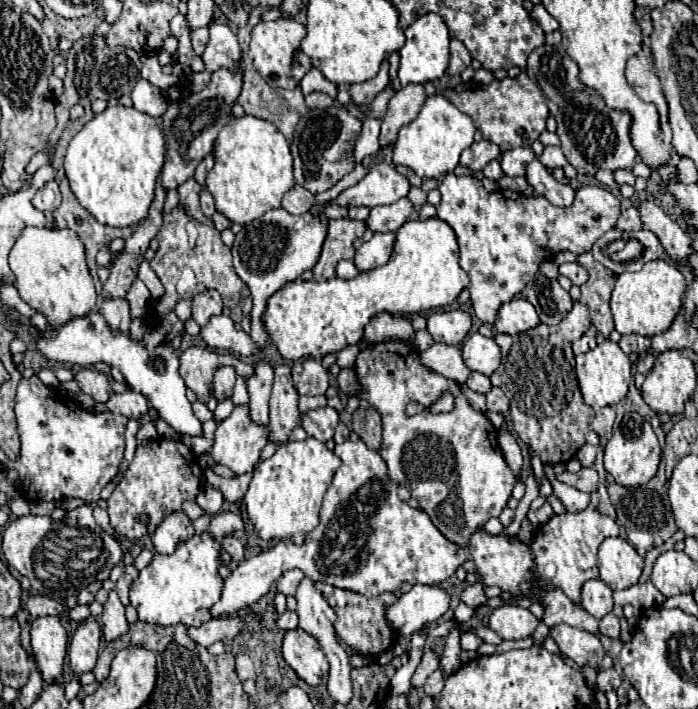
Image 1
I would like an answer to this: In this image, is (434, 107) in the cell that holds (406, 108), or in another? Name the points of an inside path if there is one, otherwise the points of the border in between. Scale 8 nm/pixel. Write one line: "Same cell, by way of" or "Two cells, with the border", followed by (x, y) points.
Two cells, with the border (391, 149), (397, 141), (400, 129), (416, 119), (429, 94)

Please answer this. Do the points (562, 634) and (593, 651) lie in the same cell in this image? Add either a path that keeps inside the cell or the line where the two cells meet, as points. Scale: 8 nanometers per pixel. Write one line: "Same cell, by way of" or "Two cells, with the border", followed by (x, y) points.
Same cell, by way of (573, 651)

